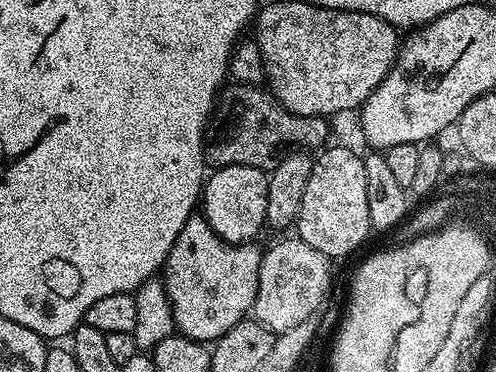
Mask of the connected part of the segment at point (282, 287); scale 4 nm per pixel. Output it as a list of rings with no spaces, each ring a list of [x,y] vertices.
[[[290,235],[275,242],[261,254],[259,291],[252,316],[259,324],[266,325],[274,335],[298,326],[303,319],[316,314],[324,303],[329,293],[329,265],[330,258],[325,257],[323,251],[315,251],[315,247],[303,243],[299,236]]]

